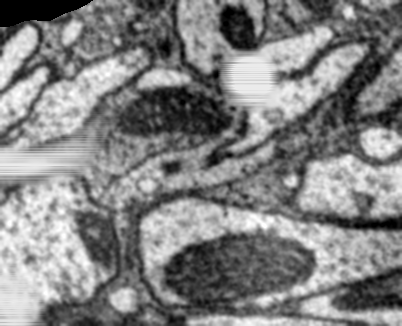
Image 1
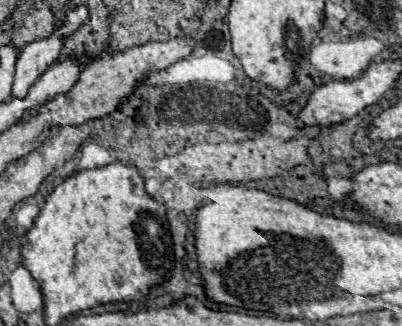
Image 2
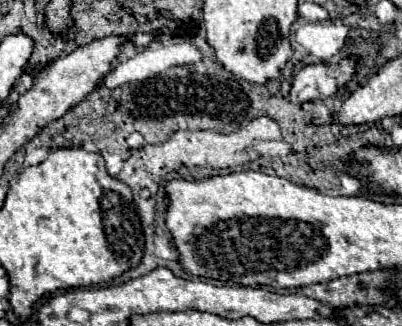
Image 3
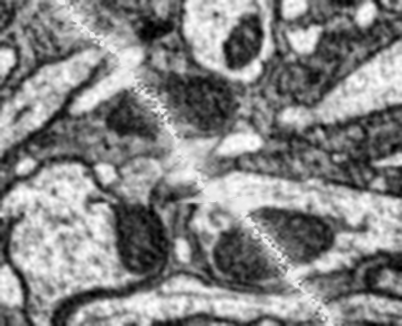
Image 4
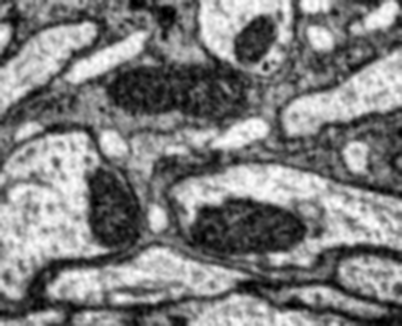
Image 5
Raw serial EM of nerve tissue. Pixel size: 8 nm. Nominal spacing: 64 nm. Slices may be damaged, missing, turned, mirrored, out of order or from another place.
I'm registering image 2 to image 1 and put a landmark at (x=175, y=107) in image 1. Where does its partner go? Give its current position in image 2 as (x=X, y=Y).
(x=223, y=98)

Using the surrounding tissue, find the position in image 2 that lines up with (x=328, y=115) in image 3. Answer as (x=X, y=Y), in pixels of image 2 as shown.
(x=345, y=135)

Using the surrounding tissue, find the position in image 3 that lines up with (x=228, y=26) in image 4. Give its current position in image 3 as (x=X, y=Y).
(x=246, y=31)

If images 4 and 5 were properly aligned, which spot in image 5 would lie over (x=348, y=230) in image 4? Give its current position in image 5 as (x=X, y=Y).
(x=331, y=225)

